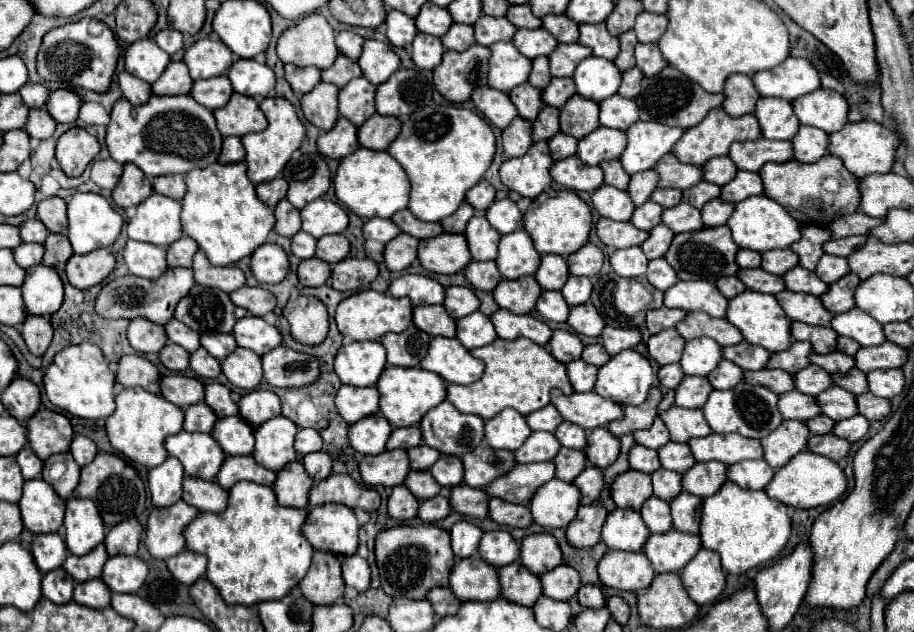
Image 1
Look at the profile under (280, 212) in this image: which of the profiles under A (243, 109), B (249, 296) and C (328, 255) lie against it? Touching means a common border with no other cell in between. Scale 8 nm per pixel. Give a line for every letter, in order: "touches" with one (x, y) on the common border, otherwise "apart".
A: apart
B: apart
C: apart

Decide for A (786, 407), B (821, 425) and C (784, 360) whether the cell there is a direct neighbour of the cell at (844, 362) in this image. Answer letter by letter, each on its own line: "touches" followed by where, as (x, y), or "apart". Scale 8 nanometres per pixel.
A: apart
B: apart
C: touches (808, 357)

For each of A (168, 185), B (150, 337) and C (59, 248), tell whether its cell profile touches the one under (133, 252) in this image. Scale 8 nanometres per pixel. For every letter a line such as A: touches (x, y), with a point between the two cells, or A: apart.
A: apart
B: apart
C: apart

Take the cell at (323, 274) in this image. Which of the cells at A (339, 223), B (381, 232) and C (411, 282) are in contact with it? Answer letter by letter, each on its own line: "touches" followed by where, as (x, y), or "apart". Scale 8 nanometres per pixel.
A: apart
B: apart
C: apart

